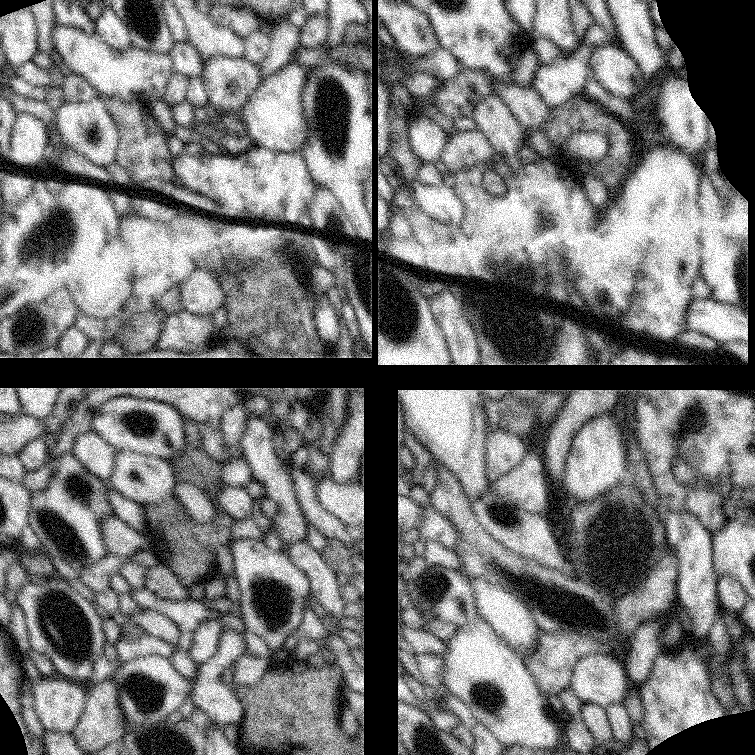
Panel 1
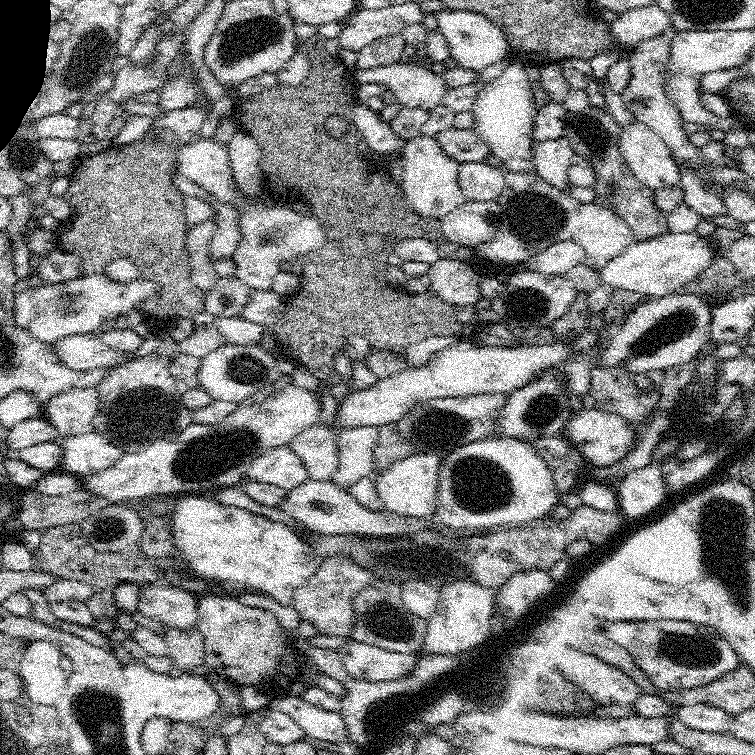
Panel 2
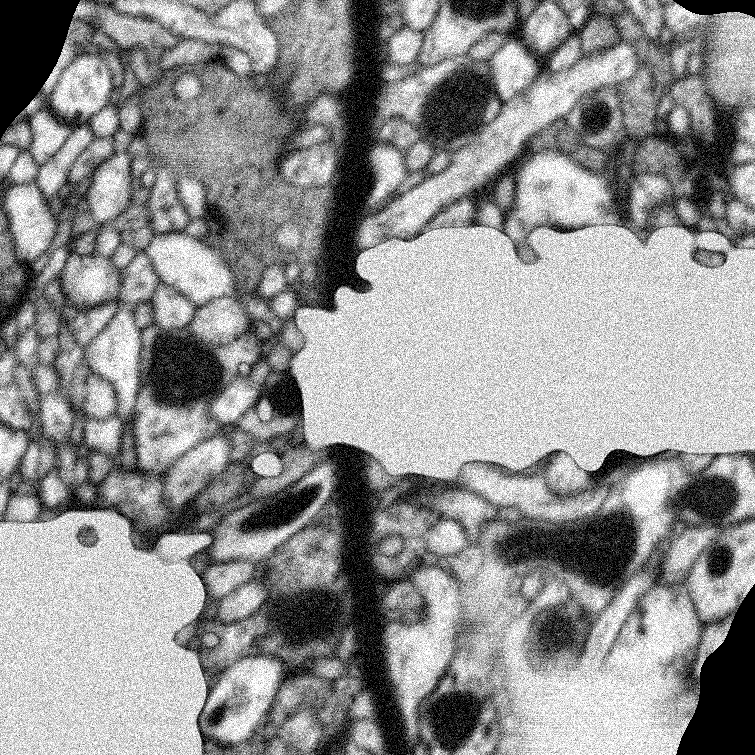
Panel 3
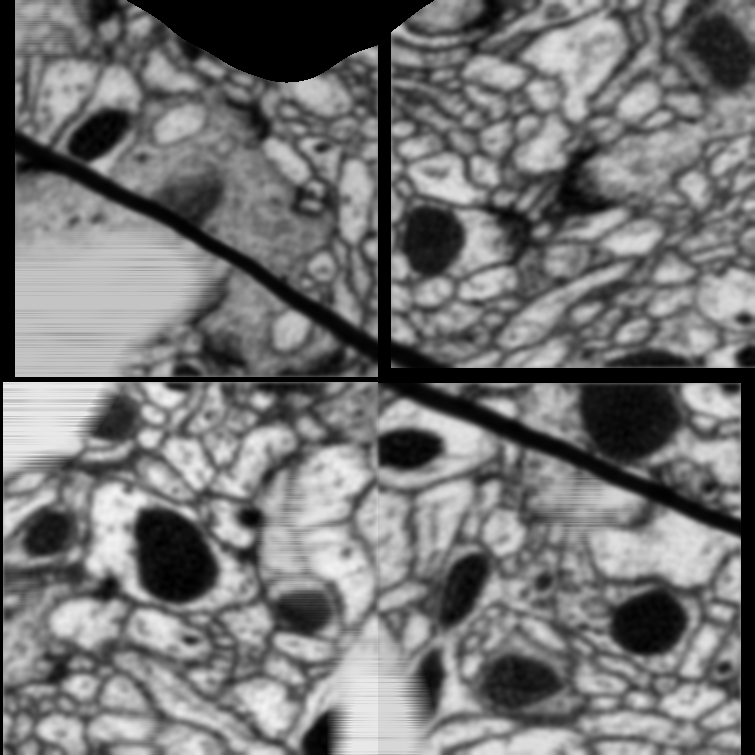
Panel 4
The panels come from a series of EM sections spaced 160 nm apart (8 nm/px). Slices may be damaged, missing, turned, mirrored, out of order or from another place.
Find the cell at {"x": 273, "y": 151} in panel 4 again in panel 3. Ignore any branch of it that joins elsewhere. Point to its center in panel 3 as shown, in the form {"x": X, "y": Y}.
{"x": 191, "y": 192}

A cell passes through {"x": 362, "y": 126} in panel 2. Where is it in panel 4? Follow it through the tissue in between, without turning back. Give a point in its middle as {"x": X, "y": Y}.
{"x": 324, "y": 153}

